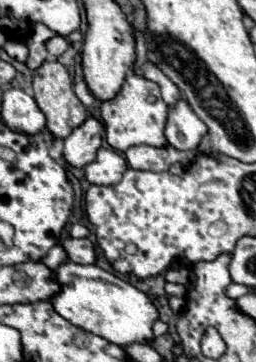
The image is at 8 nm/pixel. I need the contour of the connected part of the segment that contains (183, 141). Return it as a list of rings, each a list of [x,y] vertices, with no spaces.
[[[177,102],[175,108],[169,108],[169,118],[167,118],[167,126],[165,126],[165,136],[169,140],[169,144],[177,150],[193,150],[201,138],[205,134],[205,124],[193,114],[193,110],[189,108],[187,102]]]

